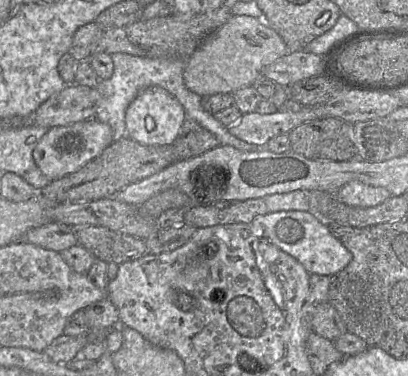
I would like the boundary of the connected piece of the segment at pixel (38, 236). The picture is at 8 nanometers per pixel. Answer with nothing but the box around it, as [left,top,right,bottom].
[20,222,78,253]

